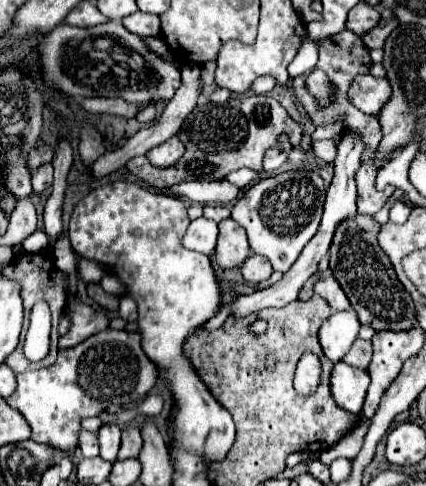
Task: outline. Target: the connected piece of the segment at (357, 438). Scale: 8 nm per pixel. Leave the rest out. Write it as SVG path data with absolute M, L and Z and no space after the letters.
M361 418L361 422L357 424L357 428L353 428L349 432L349 436L343 436L333 448L321 452L321 458L319 460L325 462L325 464L331 464L339 456L353 460L353 456L357 456L357 452L361 450L361 444L363 444L363 438L365 438L367 428L369 428L369 420Z

